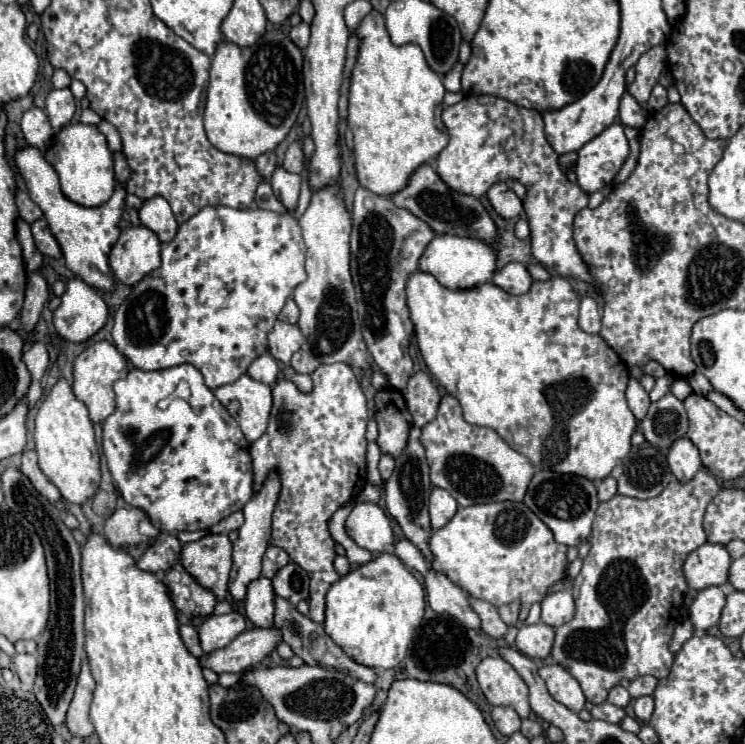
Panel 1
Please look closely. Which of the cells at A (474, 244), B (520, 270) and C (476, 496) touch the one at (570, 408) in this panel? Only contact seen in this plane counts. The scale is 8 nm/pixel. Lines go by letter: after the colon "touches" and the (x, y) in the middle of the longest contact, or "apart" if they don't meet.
A: touches (450, 287)
B: touches (509, 292)
C: touches (491, 429)

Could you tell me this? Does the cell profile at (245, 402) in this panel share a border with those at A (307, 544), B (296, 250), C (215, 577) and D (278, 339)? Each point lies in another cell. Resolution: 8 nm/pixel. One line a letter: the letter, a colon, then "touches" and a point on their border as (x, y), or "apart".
A: touches (269, 416)
B: touches (231, 382)
C: apart
D: apart

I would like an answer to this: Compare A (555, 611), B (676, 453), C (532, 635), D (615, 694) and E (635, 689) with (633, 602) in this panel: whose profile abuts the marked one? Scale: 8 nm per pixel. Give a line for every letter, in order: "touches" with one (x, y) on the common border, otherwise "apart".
A: touches (574, 609)
B: touches (689, 480)
C: touches (553, 643)
D: touches (611, 689)
E: touches (644, 675)

